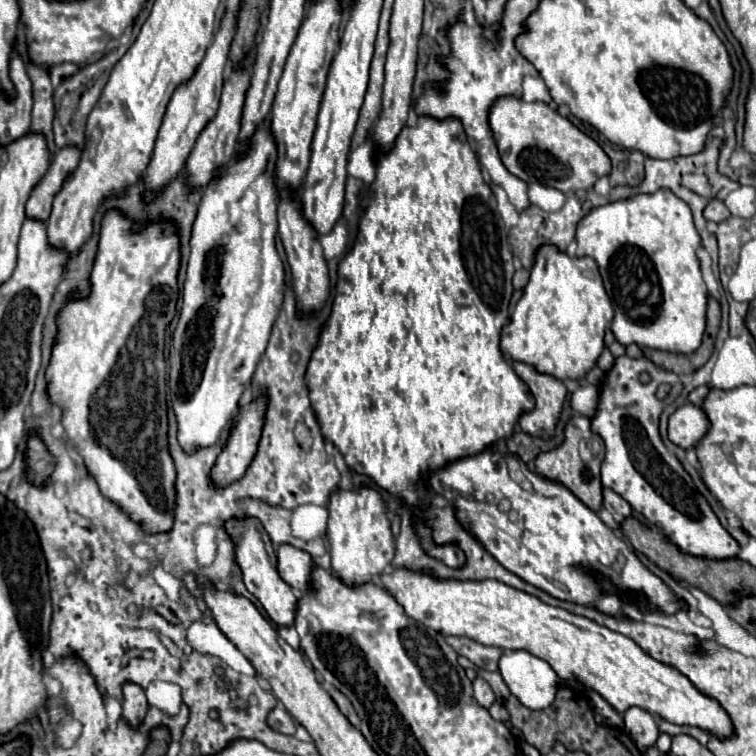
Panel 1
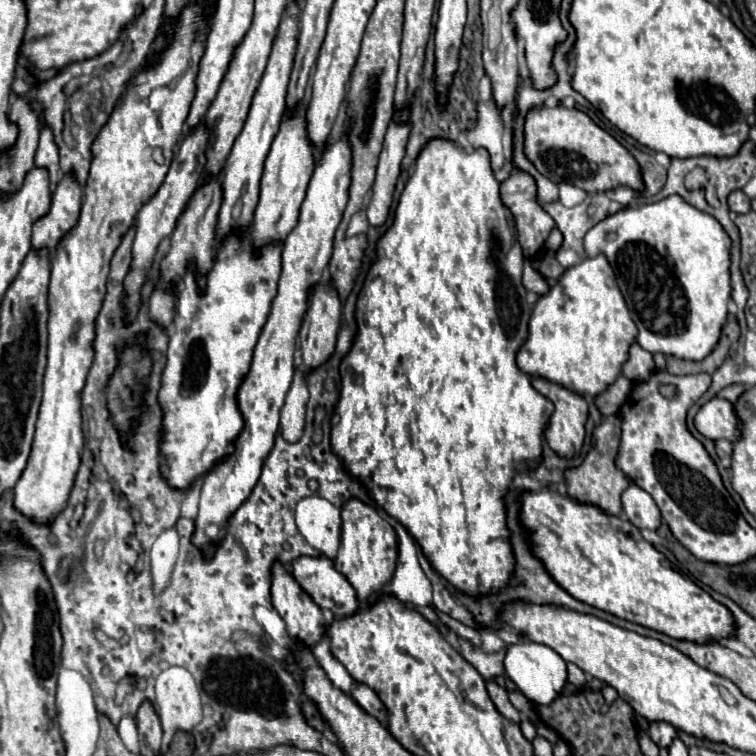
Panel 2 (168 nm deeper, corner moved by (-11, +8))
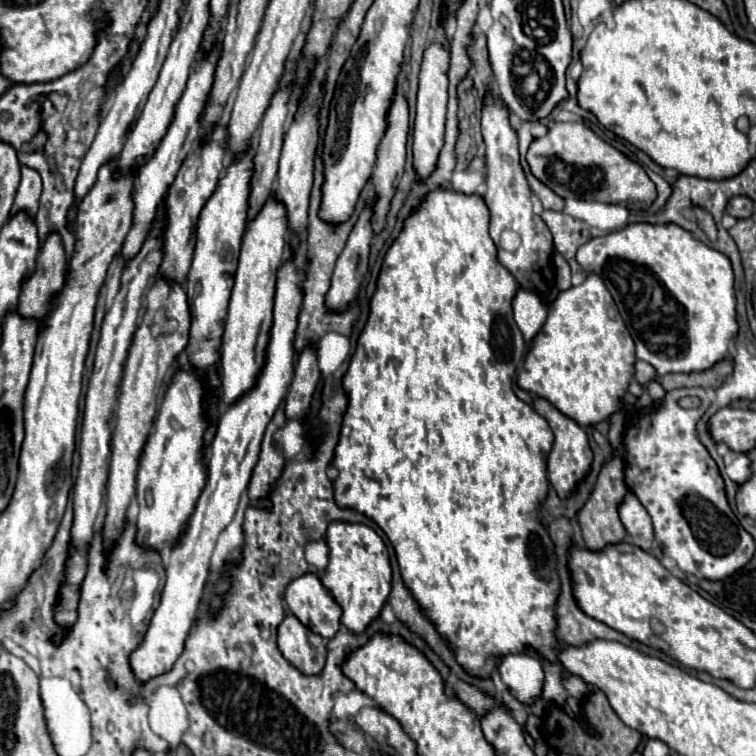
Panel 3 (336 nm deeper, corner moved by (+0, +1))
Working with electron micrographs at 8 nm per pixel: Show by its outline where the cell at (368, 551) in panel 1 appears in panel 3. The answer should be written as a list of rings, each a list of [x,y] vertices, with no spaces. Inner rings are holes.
[[[333,521],[327,529],[329,565],[321,575],[321,583],[329,589],[343,609],[341,623],[349,631],[361,633],[383,609],[391,591],[391,565],[383,539],[363,523]]]

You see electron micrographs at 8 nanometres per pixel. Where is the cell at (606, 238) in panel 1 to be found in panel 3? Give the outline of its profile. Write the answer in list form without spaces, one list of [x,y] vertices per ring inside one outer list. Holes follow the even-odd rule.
[[[631,223],[603,237],[593,237],[577,251],[577,263],[583,271],[593,271],[605,279],[637,349],[637,359],[653,365],[657,375],[705,371],[723,359],[729,349],[729,339],[737,333],[735,293],[731,261],[721,251],[711,249],[677,223]]]

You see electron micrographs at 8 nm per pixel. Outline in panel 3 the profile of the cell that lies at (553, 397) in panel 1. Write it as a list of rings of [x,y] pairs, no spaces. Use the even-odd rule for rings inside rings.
[[[537,397],[533,401],[533,407],[535,411],[547,419],[553,435],[555,435],[555,441],[553,441],[553,447],[551,447],[551,453],[547,457],[547,475],[549,475],[549,481],[551,485],[555,487],[557,495],[559,497],[567,497],[571,493],[571,489],[577,485],[577,481],[581,481],[587,473],[589,473],[589,465],[593,461],[593,453],[589,449],[589,441],[587,441],[587,433],[585,429],[575,423],[571,417],[563,415],[557,407],[553,407],[547,399],[541,399]]]

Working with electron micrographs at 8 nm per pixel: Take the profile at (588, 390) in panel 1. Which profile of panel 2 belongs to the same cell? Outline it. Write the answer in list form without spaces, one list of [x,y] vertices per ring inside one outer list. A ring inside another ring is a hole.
[[[620,376],[604,394],[596,396],[596,406],[600,408],[600,412],[604,416],[616,414],[620,410],[620,406],[624,404],[630,388],[632,388],[632,382],[626,376]]]

